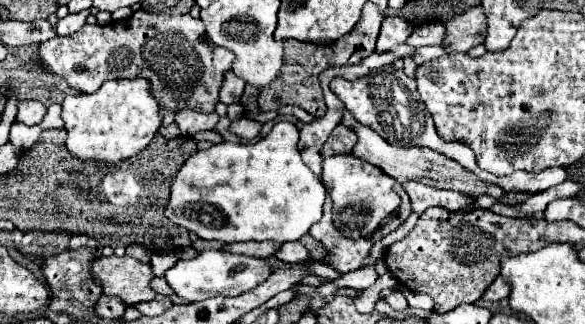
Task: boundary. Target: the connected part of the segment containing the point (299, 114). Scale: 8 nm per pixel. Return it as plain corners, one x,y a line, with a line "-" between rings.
283,106
283,108
279,110
279,114
293,114
295,118
299,118
299,120
301,120
301,122
305,122
305,124
315,120
311,114
307,114
303,108
297,108
297,106

